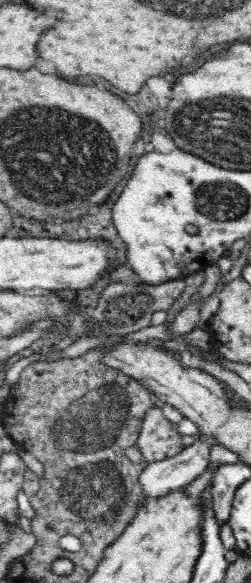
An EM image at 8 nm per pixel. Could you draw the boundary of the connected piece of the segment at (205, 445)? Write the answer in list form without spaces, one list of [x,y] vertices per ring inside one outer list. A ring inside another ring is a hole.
[[[203,435],[202,439],[177,455],[141,466],[138,480],[142,487],[142,499],[167,495],[197,479],[207,467],[209,445],[218,444],[213,436]]]

